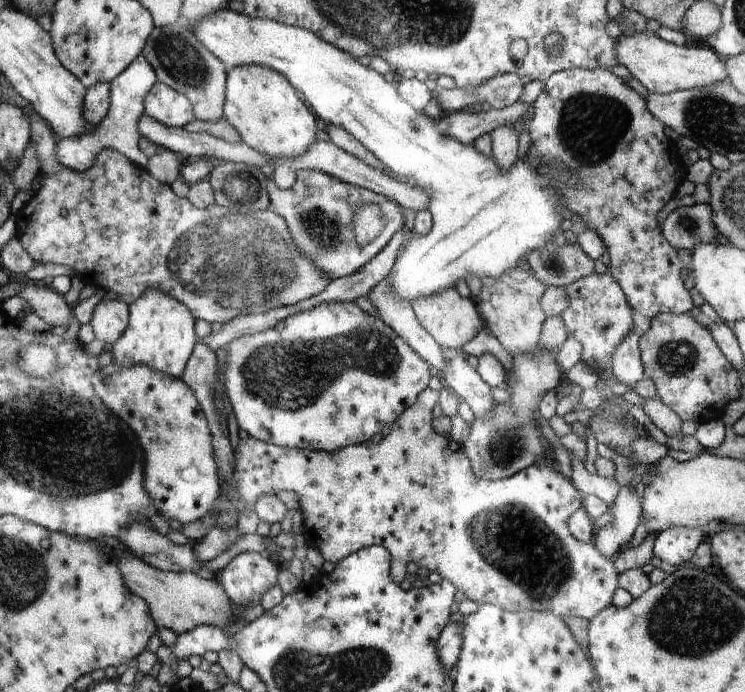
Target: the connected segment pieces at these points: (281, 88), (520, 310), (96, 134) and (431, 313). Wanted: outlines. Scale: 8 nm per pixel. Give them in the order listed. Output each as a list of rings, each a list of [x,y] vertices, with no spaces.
[[[240,66],[230,70],[225,120],[233,124],[242,142],[274,160],[291,161],[308,153],[316,140],[316,118],[298,98],[284,75],[266,66]]]
[[[519,267],[500,278],[481,279],[478,302],[482,318],[486,320],[488,332],[510,355],[534,354],[539,349],[546,318],[541,299],[547,289],[540,279]]]
[[[140,54],[126,70],[118,74],[114,78],[110,87],[112,88],[112,104],[109,106],[109,115],[105,121],[100,122],[98,126],[90,134],[82,134],[80,138],[63,138],[61,145],[58,146],[58,159],[61,160],[65,166],[76,170],[77,172],[84,172],[88,170],[98,154],[104,149],[117,148],[122,155],[125,155],[133,163],[144,168],[148,167],[148,160],[146,156],[139,150],[139,140],[141,139],[140,132],[138,132],[138,118],[145,114],[144,112],[144,96],[148,90],[157,82],[156,74],[152,66],[148,64],[148,60],[144,58],[144,54]]]
[[[455,287],[442,290],[441,293],[432,294],[432,296],[418,298],[411,306],[420,326],[436,340],[443,350],[461,350],[464,344],[470,342],[482,328],[482,318],[476,312],[472,300],[470,297],[462,298]]]

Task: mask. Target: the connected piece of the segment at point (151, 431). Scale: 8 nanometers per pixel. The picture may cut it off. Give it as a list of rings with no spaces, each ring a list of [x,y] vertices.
[[[111,363],[94,374],[93,390],[110,410],[116,412],[116,416],[120,416],[133,428],[141,440],[144,450],[145,486],[154,498],[157,515],[165,520],[178,520],[182,525],[198,518],[204,519],[220,492],[220,478],[216,474],[220,472],[220,468],[217,466],[216,456],[213,455],[213,436],[204,409],[188,384],[181,379],[170,378],[168,374],[150,370],[148,366],[134,365],[124,368]]]

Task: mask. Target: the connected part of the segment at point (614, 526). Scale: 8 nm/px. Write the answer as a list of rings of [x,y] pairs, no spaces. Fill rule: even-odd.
[[[633,485],[622,486],[620,488],[616,500],[609,508],[609,513],[612,515],[612,523],[606,525],[604,528],[600,528],[596,536],[597,550],[605,555],[606,558],[615,559],[615,557],[625,548],[627,548],[635,534],[638,524],[643,519],[643,509],[641,506],[641,495],[635,490]]]

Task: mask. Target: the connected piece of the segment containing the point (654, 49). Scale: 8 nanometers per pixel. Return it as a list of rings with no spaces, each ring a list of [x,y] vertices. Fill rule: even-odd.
[[[645,31],[623,34],[618,37],[617,56],[621,64],[638,80],[649,93],[670,94],[678,90],[714,88],[728,79],[725,59],[705,44],[676,46],[657,35],[647,35]]]

